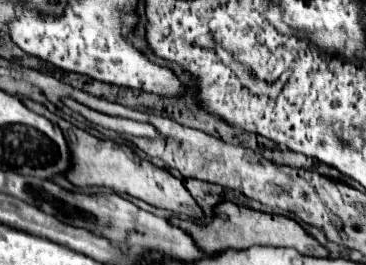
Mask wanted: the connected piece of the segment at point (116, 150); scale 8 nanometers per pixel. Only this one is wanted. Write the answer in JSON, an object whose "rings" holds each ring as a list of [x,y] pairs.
{"rings":[[[21,99],[21,101],[29,109],[33,109],[37,115],[47,117],[49,121],[55,119],[55,123],[61,127],[61,131],[69,143],[69,149],[73,151],[73,171],[69,171],[67,179],[75,187],[107,187],[115,193],[127,193],[131,197],[143,199],[145,203],[149,203],[153,207],[167,209],[171,213],[189,213],[195,219],[203,219],[203,209],[195,203],[195,199],[185,189],[185,185],[177,177],[173,177],[169,171],[159,169],[145,159],[139,159],[129,145],[107,141],[107,139],[97,139],[97,137],[89,135],[87,131],[75,127],[73,123],[69,123],[61,117],[53,117],[53,113],[45,105],[35,103],[31,99]]]}

